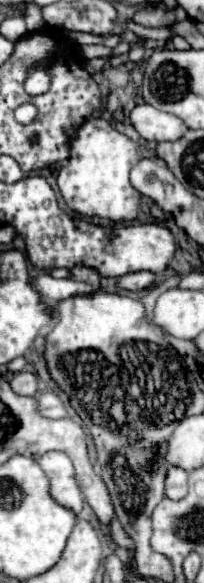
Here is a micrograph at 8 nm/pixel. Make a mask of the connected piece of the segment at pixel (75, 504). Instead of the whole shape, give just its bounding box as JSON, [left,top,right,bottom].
[40,451,84,515]

